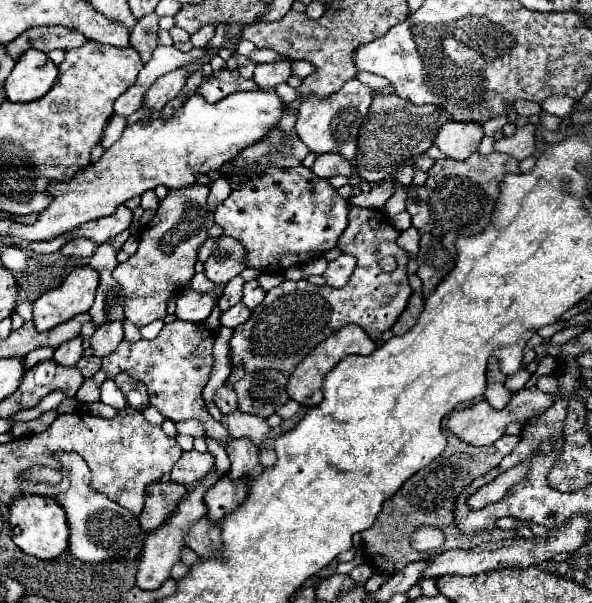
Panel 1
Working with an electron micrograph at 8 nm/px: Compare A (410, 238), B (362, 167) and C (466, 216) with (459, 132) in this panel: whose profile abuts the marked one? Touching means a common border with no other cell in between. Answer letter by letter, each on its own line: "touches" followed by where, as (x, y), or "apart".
A: apart
B: touches (440, 129)
C: touches (462, 159)

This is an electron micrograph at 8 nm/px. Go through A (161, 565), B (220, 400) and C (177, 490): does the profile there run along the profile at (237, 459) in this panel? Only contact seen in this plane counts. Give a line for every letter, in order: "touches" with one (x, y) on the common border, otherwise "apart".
A: touches (228, 458)
B: apart
C: apart

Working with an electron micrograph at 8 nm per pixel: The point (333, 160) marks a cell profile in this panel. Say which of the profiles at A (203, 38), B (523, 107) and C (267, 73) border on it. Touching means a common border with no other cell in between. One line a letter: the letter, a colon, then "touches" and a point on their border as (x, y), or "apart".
A: apart
B: apart
C: apart

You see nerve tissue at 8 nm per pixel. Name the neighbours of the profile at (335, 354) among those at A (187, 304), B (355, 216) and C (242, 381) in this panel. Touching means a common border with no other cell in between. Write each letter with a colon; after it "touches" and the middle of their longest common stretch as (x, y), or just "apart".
A: apart
B: touches (329, 335)
C: touches (285, 387)

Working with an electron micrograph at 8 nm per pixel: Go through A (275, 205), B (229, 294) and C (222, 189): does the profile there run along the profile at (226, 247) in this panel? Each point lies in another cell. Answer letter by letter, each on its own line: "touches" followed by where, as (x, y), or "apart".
A: touches (241, 243)
B: touches (231, 278)
C: apart

